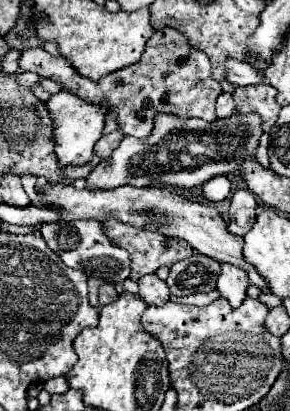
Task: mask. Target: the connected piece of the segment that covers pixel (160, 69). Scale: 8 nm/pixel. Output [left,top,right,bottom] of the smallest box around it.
[19,28,223,138]

